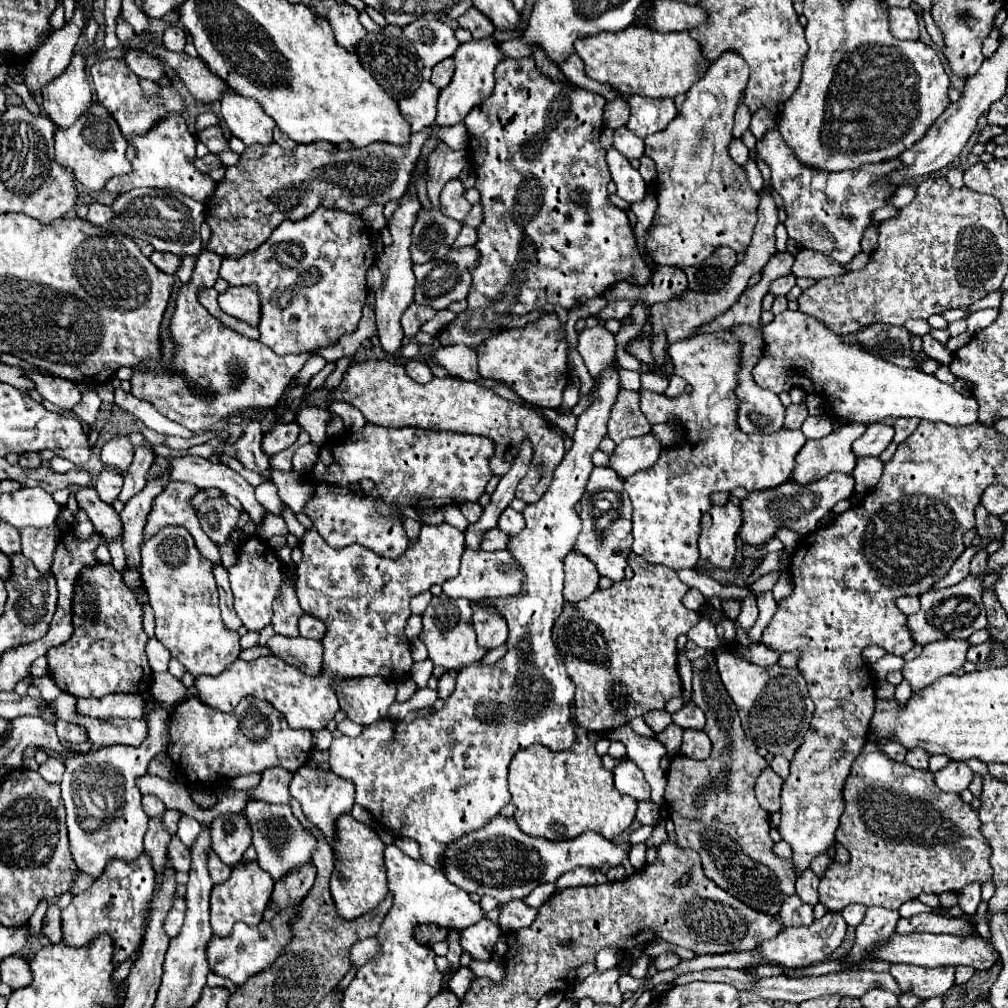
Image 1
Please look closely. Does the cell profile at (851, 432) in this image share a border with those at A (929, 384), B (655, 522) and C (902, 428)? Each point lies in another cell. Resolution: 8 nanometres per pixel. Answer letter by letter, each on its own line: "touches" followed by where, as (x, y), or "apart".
A: touches (855, 421)
B: touches (796, 457)
C: apart

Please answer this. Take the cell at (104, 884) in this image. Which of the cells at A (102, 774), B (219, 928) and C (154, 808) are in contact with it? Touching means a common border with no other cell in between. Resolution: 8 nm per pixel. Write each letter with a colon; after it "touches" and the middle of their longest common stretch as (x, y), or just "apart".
A: touches (121, 859)
B: apart
C: apart

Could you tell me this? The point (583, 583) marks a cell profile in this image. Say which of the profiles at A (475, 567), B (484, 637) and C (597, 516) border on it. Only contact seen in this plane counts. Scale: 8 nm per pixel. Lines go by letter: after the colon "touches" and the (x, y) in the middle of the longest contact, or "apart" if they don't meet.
A: apart
B: apart
C: touches (588, 560)

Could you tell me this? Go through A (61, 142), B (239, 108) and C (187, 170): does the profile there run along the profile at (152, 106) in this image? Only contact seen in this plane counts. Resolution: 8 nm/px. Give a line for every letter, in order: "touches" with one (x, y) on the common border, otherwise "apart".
A: touches (111, 115)
B: apart
C: touches (154, 123)

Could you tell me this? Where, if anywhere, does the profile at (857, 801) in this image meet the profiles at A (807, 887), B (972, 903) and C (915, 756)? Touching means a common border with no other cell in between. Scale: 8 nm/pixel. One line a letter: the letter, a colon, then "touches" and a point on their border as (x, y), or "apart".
A: touches (818, 890)
B: touches (968, 883)
C: touches (915, 768)

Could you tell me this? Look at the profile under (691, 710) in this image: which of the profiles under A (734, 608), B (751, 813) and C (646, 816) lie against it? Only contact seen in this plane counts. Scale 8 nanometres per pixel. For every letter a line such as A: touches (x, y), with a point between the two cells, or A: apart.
A: apart
B: touches (702, 712)
C: apart

